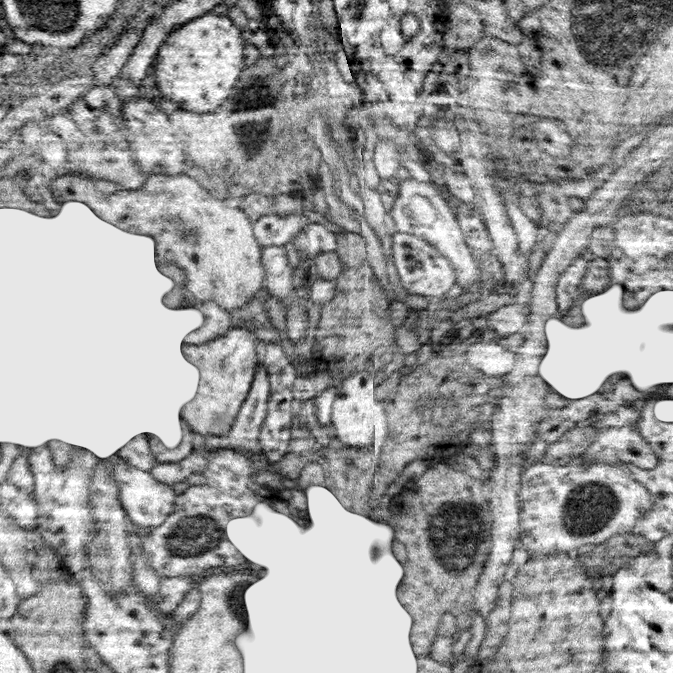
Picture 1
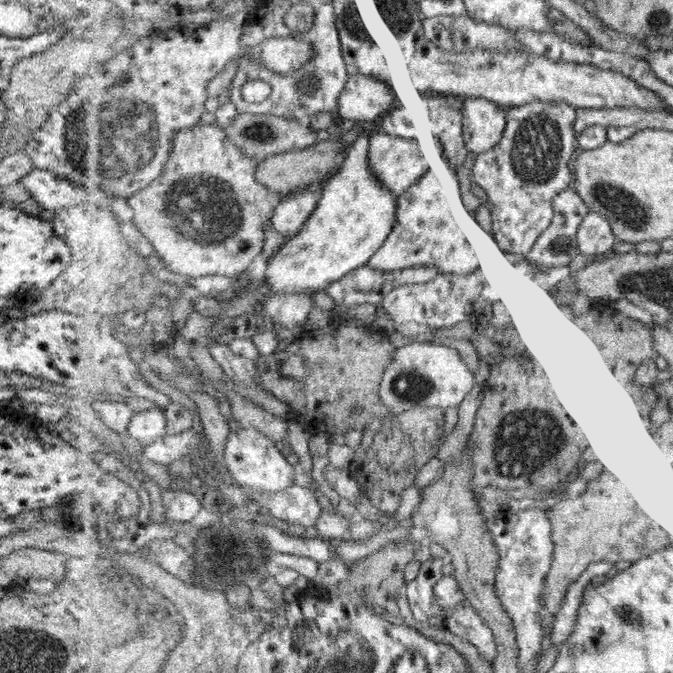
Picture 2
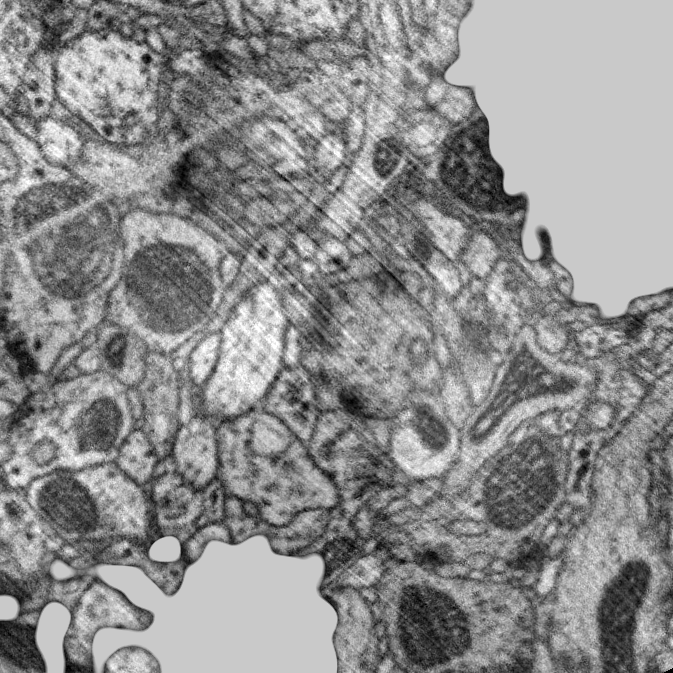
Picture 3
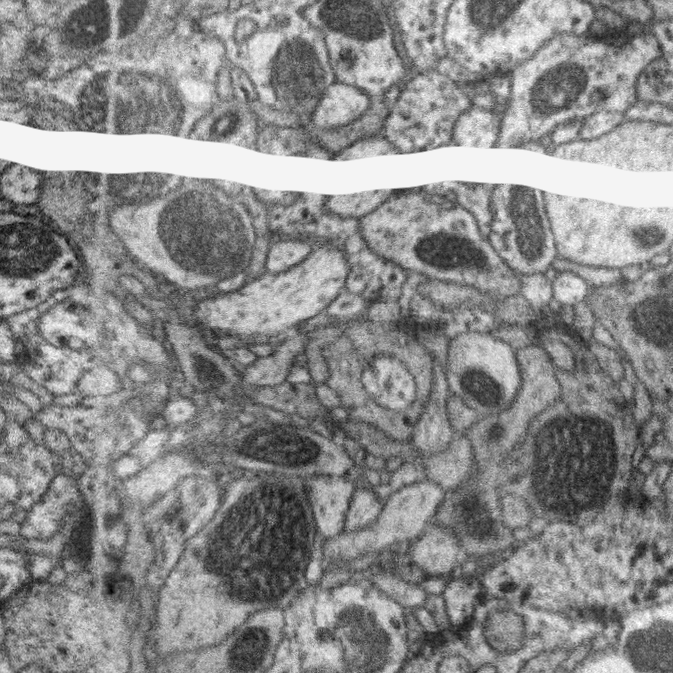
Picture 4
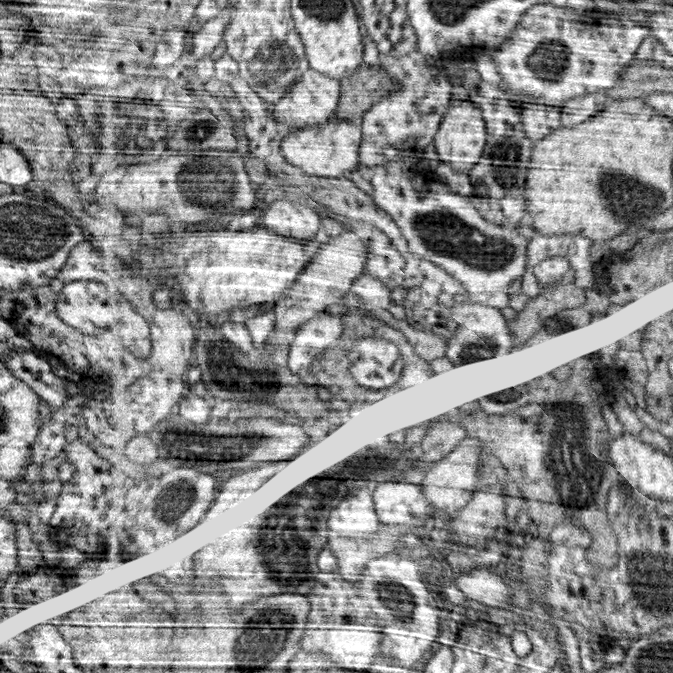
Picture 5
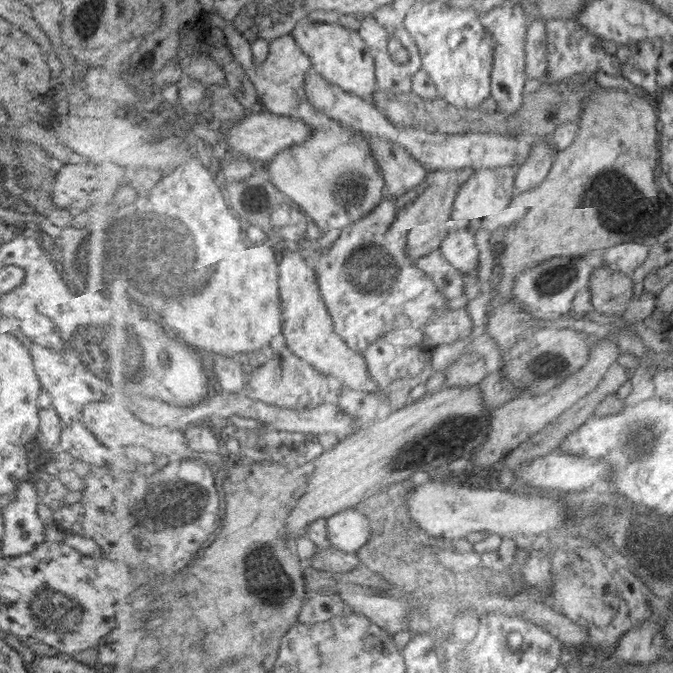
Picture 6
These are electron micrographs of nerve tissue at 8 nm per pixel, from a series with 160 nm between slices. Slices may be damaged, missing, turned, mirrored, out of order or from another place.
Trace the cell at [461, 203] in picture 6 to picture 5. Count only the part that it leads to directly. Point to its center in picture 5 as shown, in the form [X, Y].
[461, 142]

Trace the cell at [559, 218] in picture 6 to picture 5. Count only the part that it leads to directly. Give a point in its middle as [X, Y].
[619, 170]

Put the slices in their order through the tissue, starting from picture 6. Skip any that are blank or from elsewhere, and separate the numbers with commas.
6, 5, 4, 3, 2, 1

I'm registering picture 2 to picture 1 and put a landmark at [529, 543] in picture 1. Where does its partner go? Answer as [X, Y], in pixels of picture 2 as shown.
[545, 507]

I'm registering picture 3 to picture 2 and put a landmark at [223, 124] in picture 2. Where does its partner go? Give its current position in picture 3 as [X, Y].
[105, 340]

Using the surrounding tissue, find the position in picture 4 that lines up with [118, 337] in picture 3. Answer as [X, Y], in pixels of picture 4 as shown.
[231, 127]

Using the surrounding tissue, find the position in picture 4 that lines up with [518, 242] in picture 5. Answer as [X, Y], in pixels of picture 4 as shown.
[528, 267]

